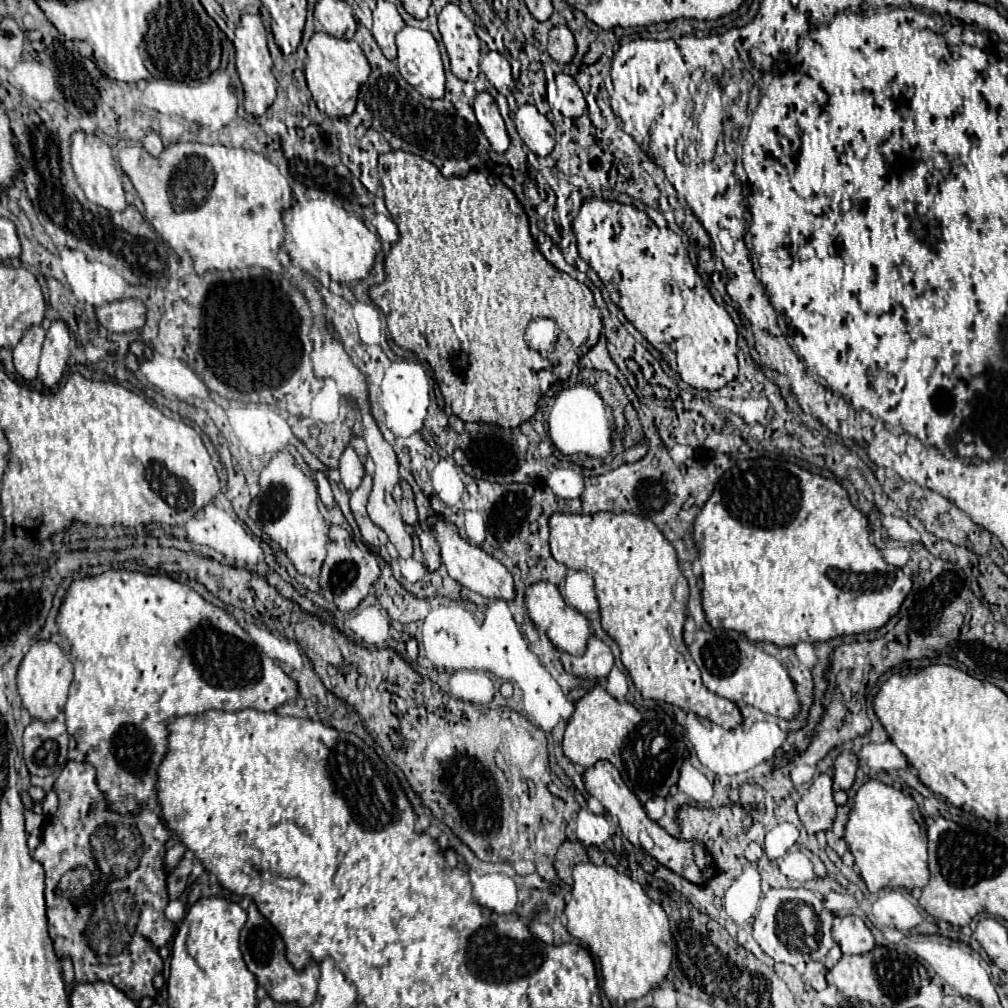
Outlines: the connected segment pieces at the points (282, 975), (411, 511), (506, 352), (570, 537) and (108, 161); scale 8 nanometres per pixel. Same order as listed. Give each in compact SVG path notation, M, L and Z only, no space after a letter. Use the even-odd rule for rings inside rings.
M255 903L247 909L247 923L241 931L241 953L247 969L255 975L257 983L267 991L267 995L277 1003L297 1003L299 1007L311 1007L317 997L319 985L319 965L311 963L303 973L297 973L285 959L285 945L271 923L257 911Z
M403 481L403 501L401 501L401 515L403 515L403 521L411 527L411 531L417 529L419 525L419 519L417 519L417 509L415 509L415 501L413 501L413 491L411 487Z
M389 151L383 153L379 157L379 175L381 175L381 187L385 191L385 205L393 217L393 221L399 227L399 241L389 249L387 259L385 259L385 281L377 287L373 287L369 291L371 299L375 305L381 307L381 311L385 313L385 305L389 305L389 315L387 315L387 327L389 333L393 337L393 341L407 351L413 351L415 355L423 357L433 371L437 371L437 383L441 389L441 395L445 399L445 403L451 407L453 415L457 415L461 421L485 421L485 423L495 423L503 429L513 429L517 425L521 425L523 421L527 421L535 409L537 409L537 401L541 397L541 387L539 387L539 371L545 369L545 361L541 359L541 355L533 349L527 347L523 335L525 335L525 327L539 317L549 317L557 323L557 327L569 337L571 341L571 353L567 353L567 363L577 363L579 357L583 357L599 339L601 333L601 311L595 305L593 293L589 291L589 287L585 283L579 283L577 279L569 277L567 273L561 273L559 269L555 269L537 249L531 233L529 233L529 221L527 215L521 207L521 203L517 201L517 197L513 195L513 191L503 185L499 179L493 179L489 183L489 177L483 171L471 169L465 177L443 177L439 173L439 169L429 163L427 159L407 153L407 151Z
M553 513L549 517L549 545L551 555L557 563L565 567L579 569L589 573L595 579L595 593L599 601L601 627L605 633L615 639L621 649L621 661L629 671L637 691L643 699L665 701L681 707L683 711L693 711L699 717L705 717L723 729L735 729L741 725L741 713L735 703L711 693L703 683L697 665L693 663L689 649L683 643L683 623L687 615L687 597L689 585L679 571L675 549L669 539L657 529L657 525L641 515L633 513L593 513L593 515L575 515L575 513Z
M77 131L71 135L71 167L75 171L77 183L81 185L85 197L109 211L123 211L127 207L123 185L121 185L121 175L115 169L115 159L111 153L111 147L101 141L93 133L83 133Z

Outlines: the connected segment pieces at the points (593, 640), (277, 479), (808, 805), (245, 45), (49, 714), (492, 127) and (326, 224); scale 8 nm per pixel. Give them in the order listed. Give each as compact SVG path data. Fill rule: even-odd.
M591 635L583 655L575 657L569 653L561 653L561 663L567 673L573 673L585 679L599 679L609 675L613 667L613 653L601 639Z
M281 451L263 469L259 485L261 485L261 497L257 497L251 503L249 509L251 519L259 523L263 533L267 533L275 543L279 543L279 547L287 553L287 557L291 559L291 563L299 573L309 577L319 577L321 565L327 555L325 543L327 543L329 527L323 521L317 507L319 495L315 483L301 469L295 467L295 459L289 451ZM277 489L281 489L279 497L275 495Z
M821 773L813 779L811 787L801 795L797 803L797 813L801 825L809 835L817 831L827 831L835 819L835 801L833 801L833 781L829 773Z
M241 15L241 21L235 29L233 45L235 45L235 65L237 65L237 73L243 83L243 93L245 93L245 103L243 103L245 111L259 117L275 101L275 93L277 93L277 81L273 75L273 61L271 61L267 46L267 33L259 15Z
M37 641L23 657L17 673L17 689L23 707L39 721L55 721L67 701L67 689L73 681L73 663L53 641Z
M483 91L475 97L473 109L475 109L477 121L479 121L485 137L491 143L491 149L495 153L505 153L505 149L509 147L509 135L507 135L507 129L505 129L505 123L497 109L495 99L487 91Z
M301 181L291 185L295 203L285 209L285 249L291 257L309 257L321 271L329 273L331 279L355 285L365 279L373 267L373 259L381 249L381 241L371 233L365 223L353 213L345 211L343 202L325 191L307 189Z

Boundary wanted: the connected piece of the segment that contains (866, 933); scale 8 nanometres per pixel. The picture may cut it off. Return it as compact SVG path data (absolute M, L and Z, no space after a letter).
M849 915L833 923L833 939L841 947L843 955L859 955L871 951L875 939L861 917Z

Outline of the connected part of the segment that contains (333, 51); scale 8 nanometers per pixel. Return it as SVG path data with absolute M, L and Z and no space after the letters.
M325 31L313 33L307 43L307 59L305 59L305 77L313 101L317 109L327 117L349 117L353 113L353 105L359 95L359 87L367 81L371 67L355 41L337 39L327 35Z

